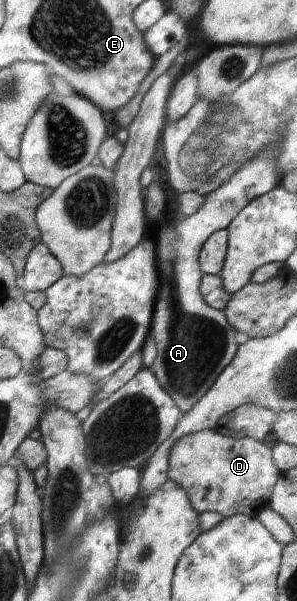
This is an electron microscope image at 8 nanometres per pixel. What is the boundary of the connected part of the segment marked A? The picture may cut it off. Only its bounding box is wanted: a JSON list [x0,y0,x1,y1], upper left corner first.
[151,142,280,412]

